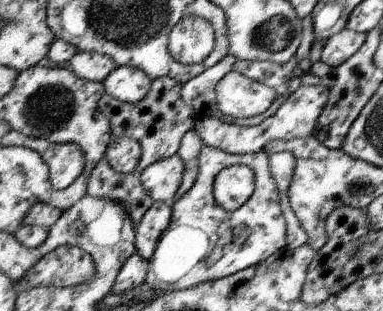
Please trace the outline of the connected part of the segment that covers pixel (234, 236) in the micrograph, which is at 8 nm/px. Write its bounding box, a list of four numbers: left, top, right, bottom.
[149,146,286,293]

